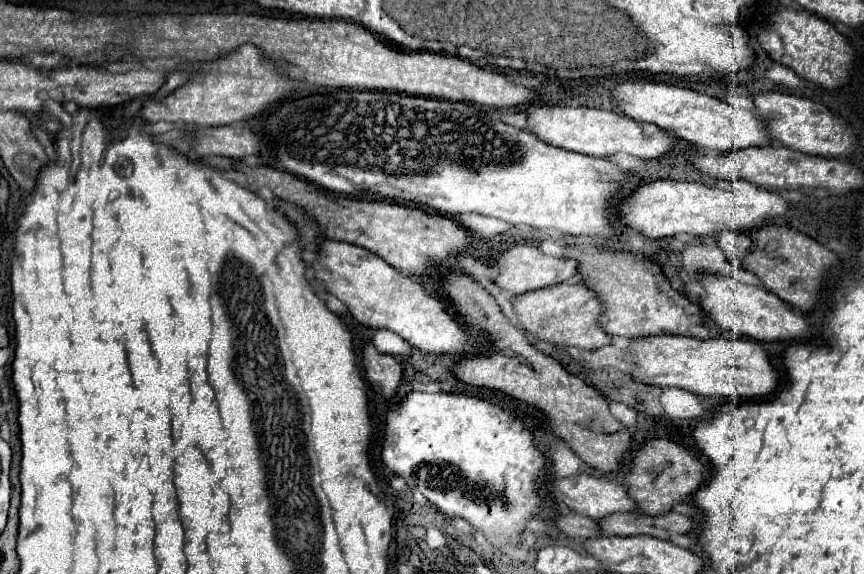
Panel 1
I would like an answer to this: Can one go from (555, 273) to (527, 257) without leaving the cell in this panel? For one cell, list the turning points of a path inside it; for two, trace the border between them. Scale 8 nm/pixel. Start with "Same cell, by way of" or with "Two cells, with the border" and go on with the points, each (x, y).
Same cell, by way of (538, 272)

